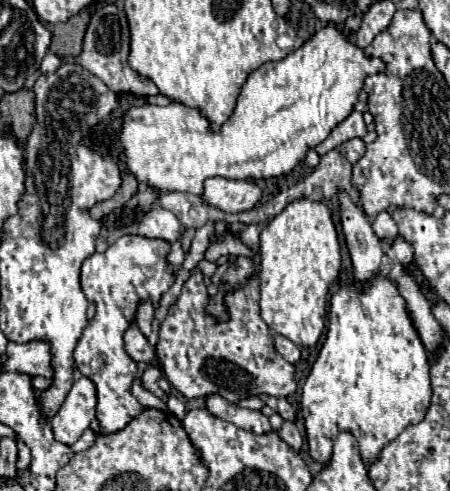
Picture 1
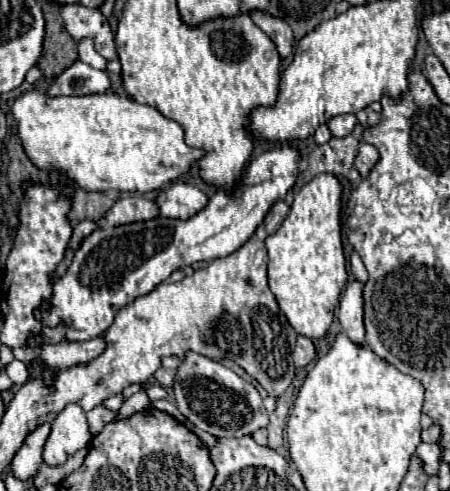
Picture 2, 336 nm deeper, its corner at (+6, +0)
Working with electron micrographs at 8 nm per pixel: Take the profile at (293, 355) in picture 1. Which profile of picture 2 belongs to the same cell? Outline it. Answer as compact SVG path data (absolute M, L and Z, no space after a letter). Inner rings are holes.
M298 336L298 338L296 338L296 348L294 348L294 352L292 352L294 364L296 364L298 368L302 368L302 366L310 364L310 362L314 360L314 356L316 356L316 348L314 348L312 340L306 338L306 336Z

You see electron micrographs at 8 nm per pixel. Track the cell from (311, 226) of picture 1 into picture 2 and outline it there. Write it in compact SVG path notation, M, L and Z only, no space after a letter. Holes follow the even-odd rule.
M314 176L294 196L282 226L266 238L268 286L290 326L306 338L322 338L328 332L342 286L348 280L340 244L340 196L342 186L336 176Z

